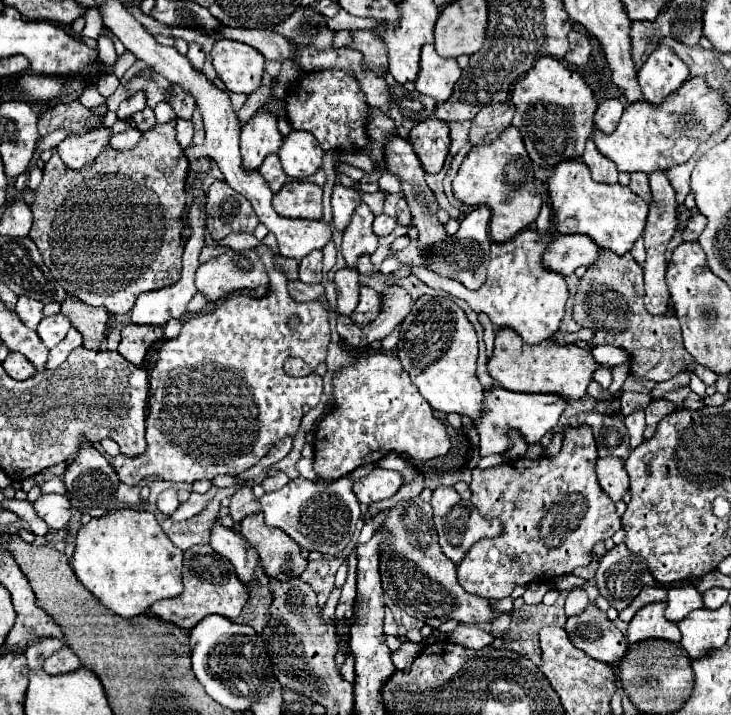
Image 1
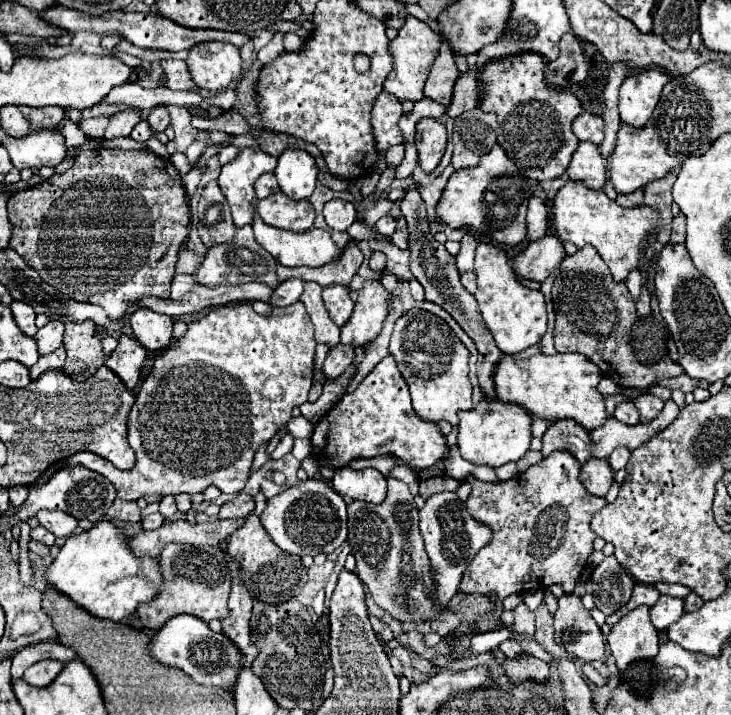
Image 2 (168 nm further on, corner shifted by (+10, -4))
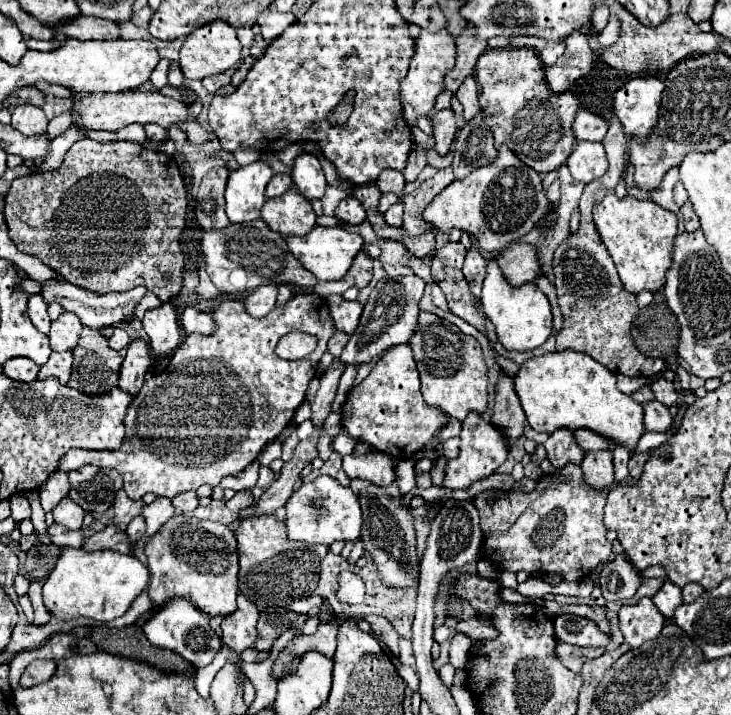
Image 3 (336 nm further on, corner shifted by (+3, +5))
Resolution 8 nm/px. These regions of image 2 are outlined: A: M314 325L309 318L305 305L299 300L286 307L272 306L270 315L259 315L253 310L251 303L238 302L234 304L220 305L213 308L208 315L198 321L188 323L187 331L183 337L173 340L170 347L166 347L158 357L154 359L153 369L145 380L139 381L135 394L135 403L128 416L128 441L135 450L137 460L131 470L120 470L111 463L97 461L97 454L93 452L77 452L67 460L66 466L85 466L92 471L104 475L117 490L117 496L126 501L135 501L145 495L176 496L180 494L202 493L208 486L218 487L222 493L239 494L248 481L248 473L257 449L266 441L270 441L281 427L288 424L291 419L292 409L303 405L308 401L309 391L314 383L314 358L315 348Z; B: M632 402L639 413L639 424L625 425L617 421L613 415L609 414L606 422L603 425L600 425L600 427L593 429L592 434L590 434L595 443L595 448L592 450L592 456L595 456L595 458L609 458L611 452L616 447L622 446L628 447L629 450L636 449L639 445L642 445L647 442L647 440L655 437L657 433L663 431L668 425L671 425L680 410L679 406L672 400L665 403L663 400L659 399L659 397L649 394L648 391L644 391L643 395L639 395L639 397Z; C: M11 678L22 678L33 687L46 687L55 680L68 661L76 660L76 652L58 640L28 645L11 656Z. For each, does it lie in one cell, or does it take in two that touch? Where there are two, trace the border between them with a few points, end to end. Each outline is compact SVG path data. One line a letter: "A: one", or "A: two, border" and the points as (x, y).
A: one
B: two, border (665, 403), (655, 418), (649, 422), (639, 424)
C: two, border (65, 664), (57, 658), (44, 658), (34, 662), (22, 674), (22, 677)

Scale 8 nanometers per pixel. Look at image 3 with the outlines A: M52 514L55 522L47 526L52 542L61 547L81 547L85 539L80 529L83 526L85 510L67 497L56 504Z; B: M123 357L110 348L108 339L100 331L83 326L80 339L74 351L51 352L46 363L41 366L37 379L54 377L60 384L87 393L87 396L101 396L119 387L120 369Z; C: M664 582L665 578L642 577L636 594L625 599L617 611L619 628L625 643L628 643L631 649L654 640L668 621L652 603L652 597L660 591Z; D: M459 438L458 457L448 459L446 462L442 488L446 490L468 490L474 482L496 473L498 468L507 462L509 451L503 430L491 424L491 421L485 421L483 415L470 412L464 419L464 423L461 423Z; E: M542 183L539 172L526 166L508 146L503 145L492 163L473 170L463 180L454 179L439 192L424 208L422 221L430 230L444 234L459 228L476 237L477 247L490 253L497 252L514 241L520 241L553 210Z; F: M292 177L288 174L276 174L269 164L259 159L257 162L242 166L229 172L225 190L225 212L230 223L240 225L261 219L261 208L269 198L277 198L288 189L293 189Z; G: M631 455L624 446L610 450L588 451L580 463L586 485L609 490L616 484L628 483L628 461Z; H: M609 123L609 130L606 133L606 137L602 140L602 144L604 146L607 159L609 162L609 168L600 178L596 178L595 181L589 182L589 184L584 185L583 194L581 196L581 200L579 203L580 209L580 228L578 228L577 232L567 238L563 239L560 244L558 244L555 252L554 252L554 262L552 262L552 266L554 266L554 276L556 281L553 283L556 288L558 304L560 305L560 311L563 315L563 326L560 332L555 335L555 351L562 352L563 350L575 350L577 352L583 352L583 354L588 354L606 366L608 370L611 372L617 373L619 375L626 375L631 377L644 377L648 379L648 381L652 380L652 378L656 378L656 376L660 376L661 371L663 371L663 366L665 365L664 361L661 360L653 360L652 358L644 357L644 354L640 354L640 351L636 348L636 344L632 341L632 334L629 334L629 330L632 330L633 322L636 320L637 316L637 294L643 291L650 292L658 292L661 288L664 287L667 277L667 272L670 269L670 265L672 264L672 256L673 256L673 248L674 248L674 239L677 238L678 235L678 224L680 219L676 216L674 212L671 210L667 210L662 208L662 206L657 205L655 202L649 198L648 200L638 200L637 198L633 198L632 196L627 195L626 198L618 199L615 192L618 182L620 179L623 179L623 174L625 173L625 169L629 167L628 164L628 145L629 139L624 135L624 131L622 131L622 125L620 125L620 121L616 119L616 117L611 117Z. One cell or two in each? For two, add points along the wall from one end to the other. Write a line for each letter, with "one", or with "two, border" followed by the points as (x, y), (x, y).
A: two, border (55, 522), (63, 524), (70, 529), (79, 529)
B: two, border (73, 351), (70, 377), (67, 384)
C: two, border (651, 599), (644, 596), (633, 604), (623, 603)
D: one
E: one
F: two, border (275, 175), (265, 185), (264, 195), (266, 199)
G: two, border (611, 451), (613, 477), (616, 483)
H: two, border (612, 191), (592, 208), (592, 221), (611, 257), (621, 284), (636, 295)

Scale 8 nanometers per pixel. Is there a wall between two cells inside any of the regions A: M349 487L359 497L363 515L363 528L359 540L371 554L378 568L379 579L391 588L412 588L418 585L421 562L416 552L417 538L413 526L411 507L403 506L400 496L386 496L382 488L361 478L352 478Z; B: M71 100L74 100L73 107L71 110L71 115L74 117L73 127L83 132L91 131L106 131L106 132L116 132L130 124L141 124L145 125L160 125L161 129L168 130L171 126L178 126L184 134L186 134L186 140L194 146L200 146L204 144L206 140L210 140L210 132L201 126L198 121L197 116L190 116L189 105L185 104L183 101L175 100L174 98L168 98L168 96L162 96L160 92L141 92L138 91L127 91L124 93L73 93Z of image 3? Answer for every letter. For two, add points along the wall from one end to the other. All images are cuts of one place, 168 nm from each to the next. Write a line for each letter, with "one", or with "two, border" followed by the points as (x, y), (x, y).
A: one
B: one

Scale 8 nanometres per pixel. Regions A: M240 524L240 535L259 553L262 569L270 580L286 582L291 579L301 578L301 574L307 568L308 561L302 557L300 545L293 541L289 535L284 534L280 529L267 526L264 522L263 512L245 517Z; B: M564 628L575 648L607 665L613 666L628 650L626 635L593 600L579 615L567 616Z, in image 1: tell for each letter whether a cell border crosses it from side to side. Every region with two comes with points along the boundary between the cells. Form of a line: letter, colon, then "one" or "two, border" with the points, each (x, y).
A: one
B: one

